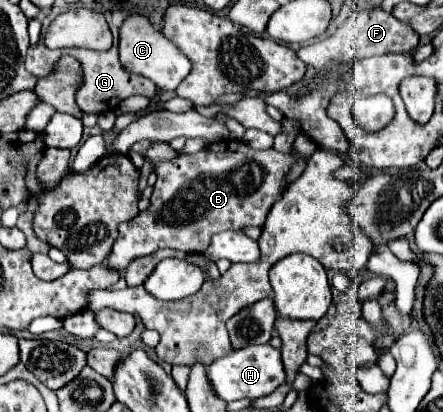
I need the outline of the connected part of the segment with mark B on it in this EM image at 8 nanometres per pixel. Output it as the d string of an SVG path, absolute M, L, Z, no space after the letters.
M301 134L293 150L295 154L281 154L275 148L253 150L241 140L223 140L195 154L181 154L171 162L159 164L151 206L139 212L135 220L119 226L115 246L103 264L109 266L109 270L123 272L133 258L147 256L159 248L203 254L217 232L245 226L263 228L267 214L287 188L291 162L295 162L295 158L309 160L317 146L311 138Z

